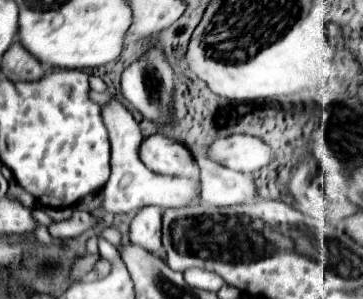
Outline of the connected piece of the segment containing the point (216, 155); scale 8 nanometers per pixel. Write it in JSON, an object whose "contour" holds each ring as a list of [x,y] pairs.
{"contour":[[[235,134],[211,142],[207,146],[207,158],[231,170],[249,174],[253,170],[267,166],[273,158],[273,152],[263,140],[255,136]]]}

